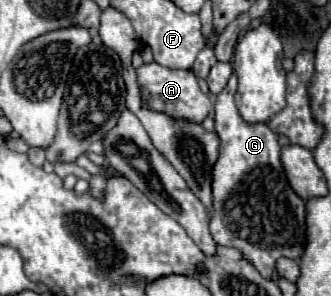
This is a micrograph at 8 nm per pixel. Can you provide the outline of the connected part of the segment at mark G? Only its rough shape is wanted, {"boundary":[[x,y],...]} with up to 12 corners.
{"boundary":[[233,74],[221,148],[209,228],[269,278],[305,248],[305,202],[277,134],[247,124]]}

